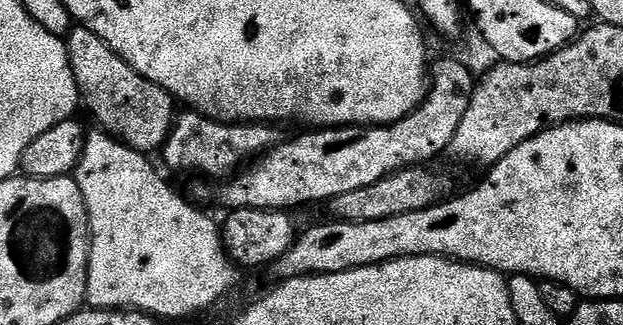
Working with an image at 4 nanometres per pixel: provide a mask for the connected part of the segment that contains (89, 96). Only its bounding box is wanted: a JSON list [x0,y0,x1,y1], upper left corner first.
[67,27,175,154]

